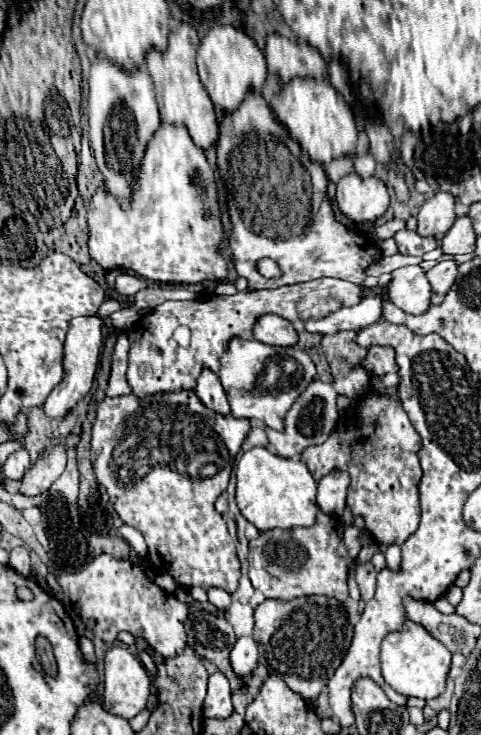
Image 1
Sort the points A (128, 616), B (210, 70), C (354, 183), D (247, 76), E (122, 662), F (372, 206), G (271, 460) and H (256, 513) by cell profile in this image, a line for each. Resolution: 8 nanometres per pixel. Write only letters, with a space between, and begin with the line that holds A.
A
B D
C F
E
G H

